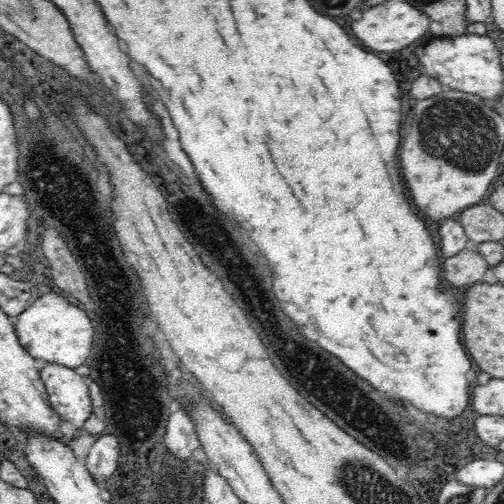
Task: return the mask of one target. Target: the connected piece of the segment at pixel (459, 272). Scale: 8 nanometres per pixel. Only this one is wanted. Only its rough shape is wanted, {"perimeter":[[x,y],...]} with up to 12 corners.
{"perimeter":[[471,246],[444,262],[452,286],[488,280],[486,259]]}

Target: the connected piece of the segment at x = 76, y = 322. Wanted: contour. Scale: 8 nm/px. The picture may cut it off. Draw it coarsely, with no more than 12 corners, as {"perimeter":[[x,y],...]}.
{"perimeter":[[62,295],[35,296],[14,320],[35,359],[88,363],[94,328]]}

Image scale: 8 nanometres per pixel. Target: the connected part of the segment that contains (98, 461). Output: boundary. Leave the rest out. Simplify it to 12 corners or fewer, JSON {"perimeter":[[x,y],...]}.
{"perimeter":[[114,435],[97,439],[86,458],[93,478],[109,480],[121,458]]}

